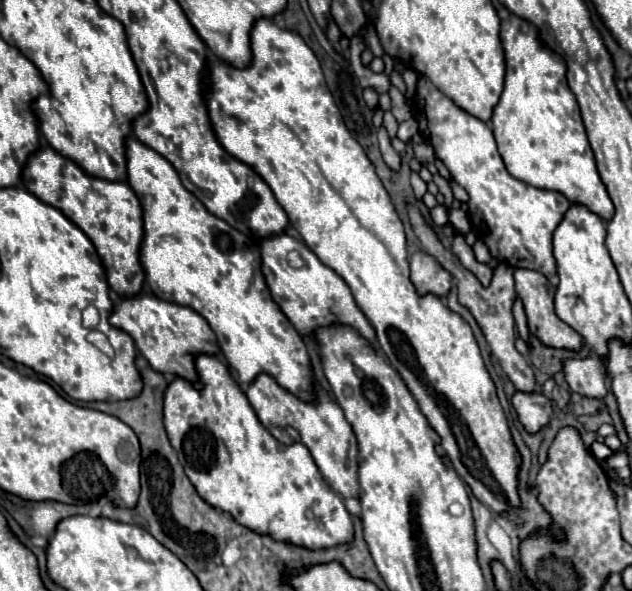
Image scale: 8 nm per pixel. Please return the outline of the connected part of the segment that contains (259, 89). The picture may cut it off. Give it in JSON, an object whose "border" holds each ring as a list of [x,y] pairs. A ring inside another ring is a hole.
{"border":[[[261,18],[253,26],[251,50],[253,62],[249,68],[239,70],[221,60],[209,64],[207,108],[221,146],[237,160],[249,164],[269,184],[277,202],[287,212],[291,226],[303,236],[305,244],[325,266],[347,282],[357,306],[377,330],[381,352],[389,358],[389,364],[415,396],[431,428],[439,434],[439,454],[451,458],[457,474],[471,486],[475,498],[497,514],[503,514],[507,506],[519,506],[517,464],[521,460],[471,326],[457,312],[451,312],[439,296],[417,294],[409,278],[403,224],[375,174],[375,166],[361,144],[349,134],[325,86],[319,60],[297,32],[283,30],[269,18]]]}

